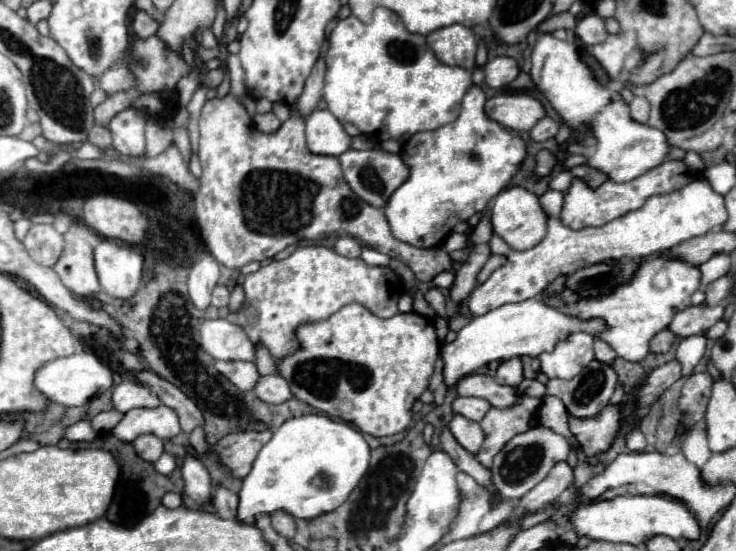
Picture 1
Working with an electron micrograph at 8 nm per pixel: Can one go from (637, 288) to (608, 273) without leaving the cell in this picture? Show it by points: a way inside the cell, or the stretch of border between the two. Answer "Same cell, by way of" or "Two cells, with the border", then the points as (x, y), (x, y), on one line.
Two cells, with the border (566, 277), (565, 286), (569, 290), (575, 291), (579, 298), (602, 298), (604, 295), (611, 294), (615, 288), (631, 282), (643, 260)

